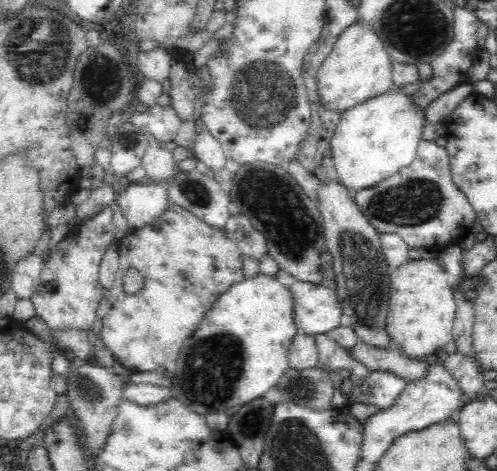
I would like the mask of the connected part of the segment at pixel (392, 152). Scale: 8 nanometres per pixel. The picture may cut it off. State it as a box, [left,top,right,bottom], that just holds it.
[329,89,425,196]

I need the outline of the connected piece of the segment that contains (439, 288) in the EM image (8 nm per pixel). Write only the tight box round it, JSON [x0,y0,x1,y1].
[385,257,457,359]

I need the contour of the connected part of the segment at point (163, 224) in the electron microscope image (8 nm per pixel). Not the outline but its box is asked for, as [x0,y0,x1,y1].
[101,204,246,378]

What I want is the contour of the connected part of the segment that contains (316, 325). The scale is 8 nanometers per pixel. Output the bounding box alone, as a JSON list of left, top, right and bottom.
[287,280,345,335]

